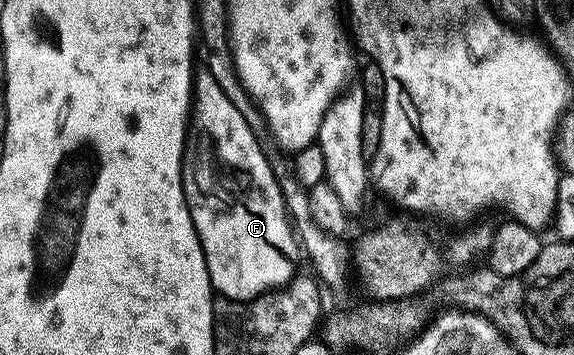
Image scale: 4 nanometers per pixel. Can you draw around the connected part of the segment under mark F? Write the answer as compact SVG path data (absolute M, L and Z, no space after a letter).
M197 69L192 79L192 109L184 139L184 195L206 256L213 291L235 302L249 302L259 294L284 286L297 273L296 261L302 258L293 223L284 207L280 179L277 171L272 171L260 141L211 71Z

